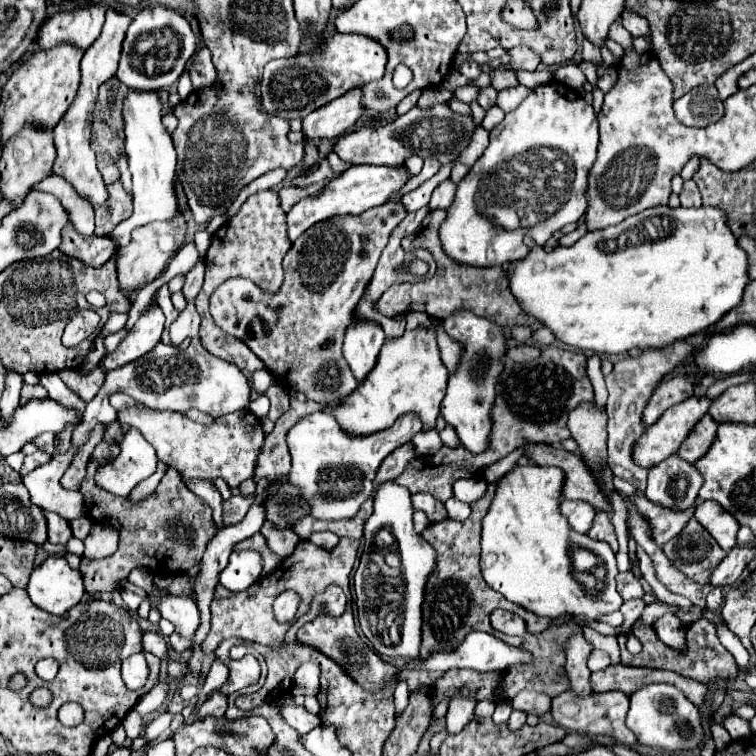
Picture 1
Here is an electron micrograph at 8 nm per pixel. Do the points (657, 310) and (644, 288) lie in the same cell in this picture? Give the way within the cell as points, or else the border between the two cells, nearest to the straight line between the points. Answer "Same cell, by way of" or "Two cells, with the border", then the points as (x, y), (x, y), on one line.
Same cell, by way of (653, 296)

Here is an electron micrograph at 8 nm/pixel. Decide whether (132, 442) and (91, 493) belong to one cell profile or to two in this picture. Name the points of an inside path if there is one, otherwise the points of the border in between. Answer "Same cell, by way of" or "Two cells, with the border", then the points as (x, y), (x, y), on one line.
Two cells, with the border (118, 444), (120, 447), (119, 455), (105, 464), (100, 464), (96, 468), (94, 480), (96, 486), (108, 491), (108, 494), (128, 497)

